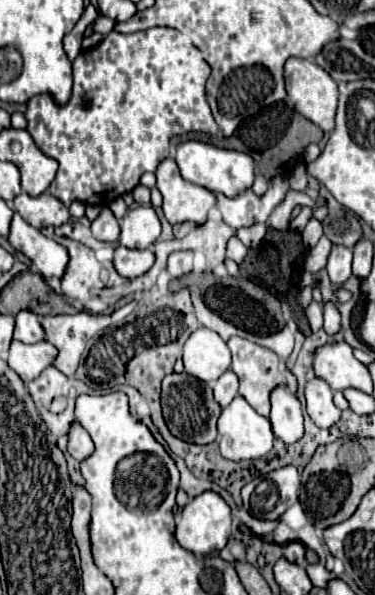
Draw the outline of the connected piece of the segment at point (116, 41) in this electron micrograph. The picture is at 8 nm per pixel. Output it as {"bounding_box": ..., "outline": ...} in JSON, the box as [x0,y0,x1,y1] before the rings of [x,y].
{"bounding_box":[26,26,218,206],"outline":[[[156,26],[132,34],[110,32],[96,48],[78,54],[74,60],[74,88],[70,102],[56,104],[51,96],[34,96],[28,100],[26,108],[26,130],[36,146],[60,164],[58,174],[48,188],[50,194],[64,206],[70,206],[74,200],[98,206],[110,204],[118,196],[130,192],[144,172],[156,172],[158,164],[170,156],[170,136],[186,132],[216,134],[218,124],[214,122],[204,96],[208,76],[210,66],[200,50],[174,28]]]}

